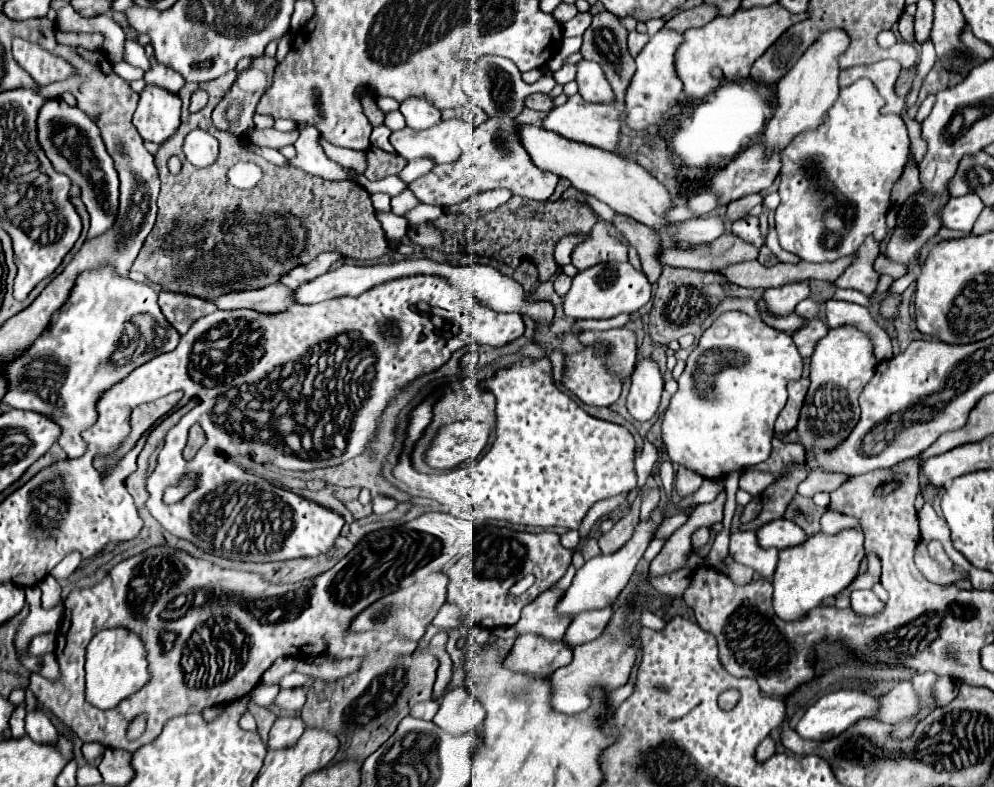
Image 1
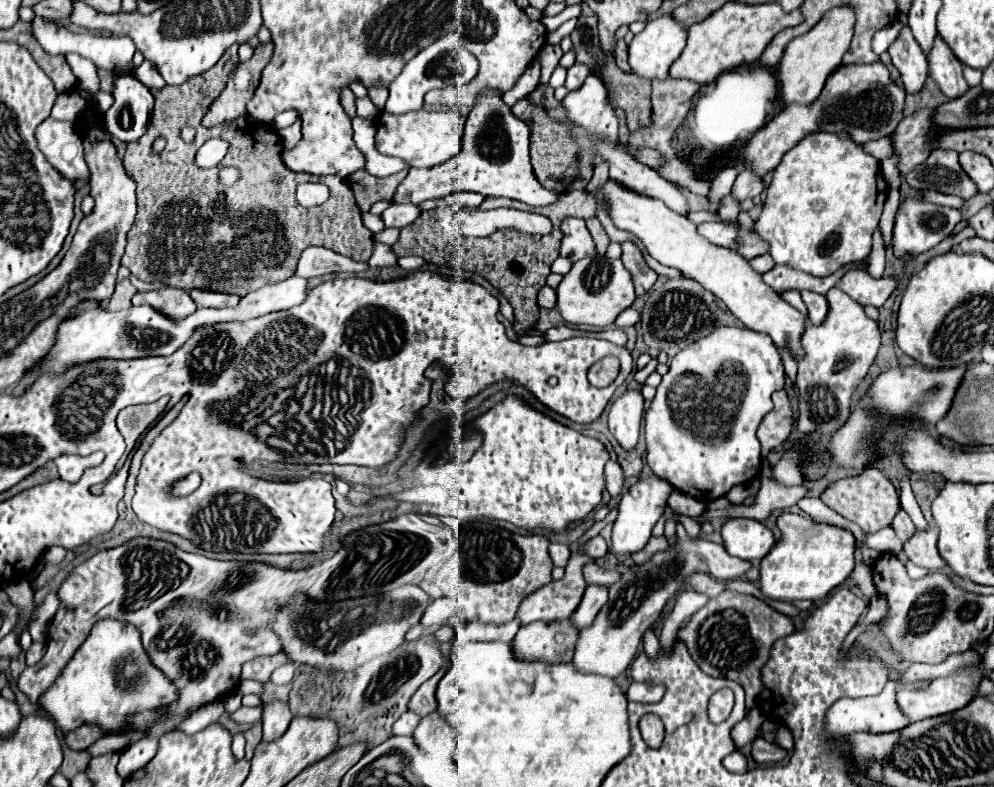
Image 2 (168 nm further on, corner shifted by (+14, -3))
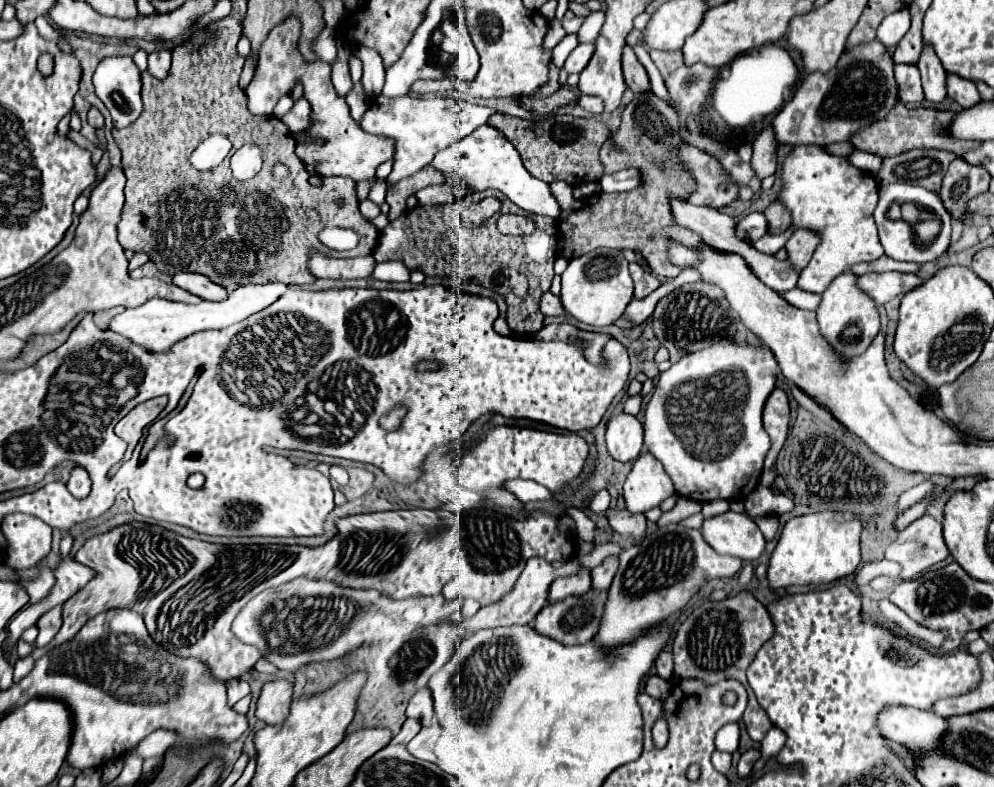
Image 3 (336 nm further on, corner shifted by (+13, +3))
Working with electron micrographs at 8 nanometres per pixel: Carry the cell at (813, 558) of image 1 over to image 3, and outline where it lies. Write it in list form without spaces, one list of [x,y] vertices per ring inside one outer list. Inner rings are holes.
[[[821,511],[813,515],[793,517],[783,527],[779,543],[769,561],[769,587],[781,589],[789,585],[829,585],[845,575],[851,575],[861,563],[859,553],[861,521],[855,513]]]

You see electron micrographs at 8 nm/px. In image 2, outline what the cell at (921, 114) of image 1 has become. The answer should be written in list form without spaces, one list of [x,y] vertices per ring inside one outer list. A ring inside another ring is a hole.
[[[886,135],[884,139],[870,141],[866,143],[866,149],[876,157],[876,159],[886,159],[894,153],[894,135]]]

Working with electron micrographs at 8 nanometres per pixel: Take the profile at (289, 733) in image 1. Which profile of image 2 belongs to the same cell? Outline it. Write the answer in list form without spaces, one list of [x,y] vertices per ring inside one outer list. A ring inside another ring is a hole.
[[[280,701],[268,703],[264,707],[264,715],[262,715],[262,741],[270,743],[270,741],[276,741],[278,737],[282,737],[284,731],[288,729],[292,717],[294,715],[290,713],[286,703],[280,703]]]

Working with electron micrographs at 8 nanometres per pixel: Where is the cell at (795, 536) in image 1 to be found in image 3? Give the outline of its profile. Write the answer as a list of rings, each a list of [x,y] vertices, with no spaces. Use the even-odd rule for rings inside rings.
[[[727,511],[717,517],[703,519],[701,535],[721,555],[739,559],[757,559],[765,551],[765,539],[751,517]]]

